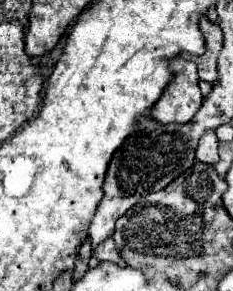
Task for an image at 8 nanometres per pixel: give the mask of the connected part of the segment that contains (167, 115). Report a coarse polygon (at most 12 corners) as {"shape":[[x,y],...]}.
{"shape":[[172,61],[174,79],[152,107],[160,123],[188,123],[202,107],[198,67]]}

